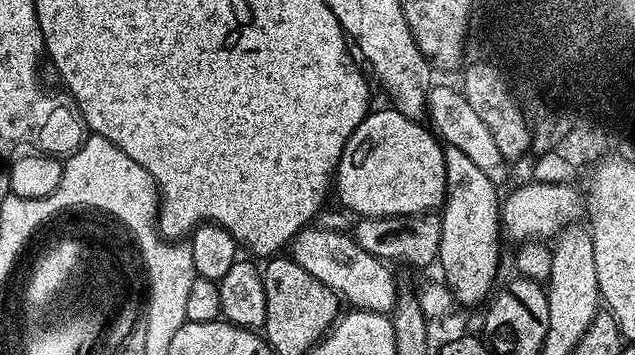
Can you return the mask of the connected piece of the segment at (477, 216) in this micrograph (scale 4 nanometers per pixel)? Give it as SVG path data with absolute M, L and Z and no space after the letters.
M446 144L447 198L441 209L441 233L438 264L444 282L458 304L471 305L488 293L499 261L501 209L492 176L472 162L461 149Z

